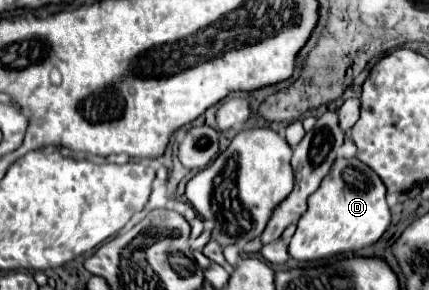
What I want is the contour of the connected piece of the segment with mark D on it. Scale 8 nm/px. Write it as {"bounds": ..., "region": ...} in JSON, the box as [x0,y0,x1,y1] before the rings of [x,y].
{"bounds":[289,158,391,262],"region":[[[339,158],[335,160],[331,172],[323,178],[317,192],[309,196],[309,208],[297,222],[297,232],[293,234],[291,244],[289,244],[289,256],[299,262],[315,262],[315,260],[325,260],[337,254],[363,250],[375,244],[383,236],[383,232],[389,228],[389,222],[391,222],[391,214],[385,202],[385,184],[381,182],[381,178],[357,158],[353,160]]]}

